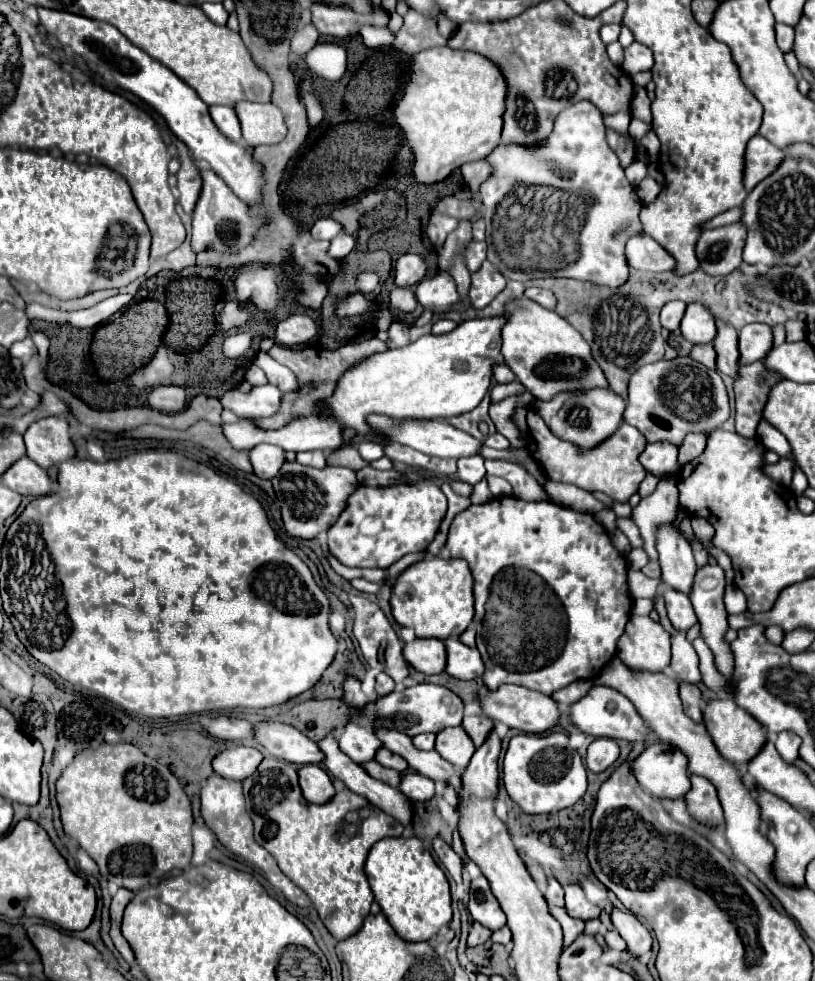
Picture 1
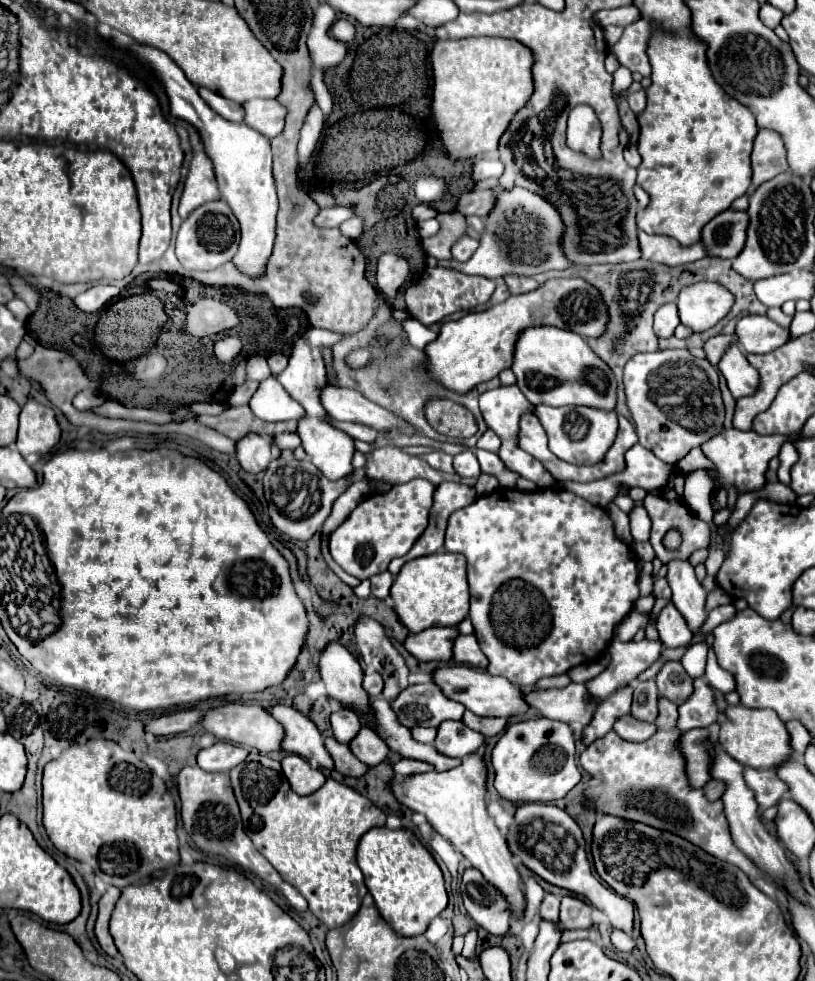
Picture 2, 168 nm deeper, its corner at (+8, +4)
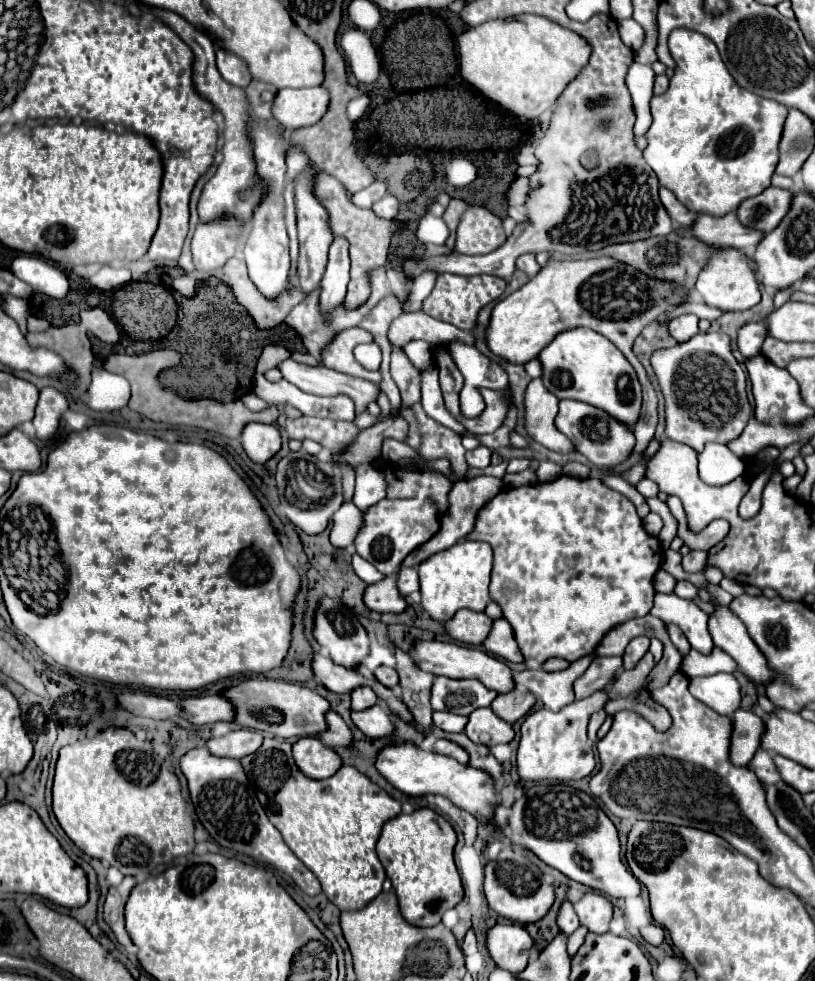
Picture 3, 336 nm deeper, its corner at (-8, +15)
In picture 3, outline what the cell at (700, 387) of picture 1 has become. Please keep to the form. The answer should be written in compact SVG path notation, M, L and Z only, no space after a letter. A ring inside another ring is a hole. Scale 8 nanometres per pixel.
M724 332L696 334L692 340L654 352L652 366L666 398L666 436L702 452L706 442L730 444L748 420L752 406L746 396L746 372L732 356L730 336Z

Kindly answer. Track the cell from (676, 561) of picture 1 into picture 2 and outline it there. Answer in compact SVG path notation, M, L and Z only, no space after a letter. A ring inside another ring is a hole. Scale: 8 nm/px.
M672 559L666 563L668 585L672 589L672 603L684 615L688 627L698 631L706 621L706 591L694 575L694 567L684 559Z

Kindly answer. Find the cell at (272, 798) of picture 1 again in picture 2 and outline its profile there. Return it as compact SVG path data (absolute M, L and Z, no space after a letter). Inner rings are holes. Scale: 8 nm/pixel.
M250 751L248 759L230 771L230 779L232 779L232 789L236 793L236 799L242 811L244 831L252 839L256 849L274 865L274 869L280 873L282 879L286 879L304 895L304 899L308 901L308 909L328 929L346 925L356 915L364 895L368 893L362 881L362 871L356 865L358 841L366 831L378 825L386 825L386 815L370 799L362 797L354 789L334 779L328 779L326 785L312 795L306 795L306 797L296 795L282 773L280 761L270 759L268 755L260 751Z

